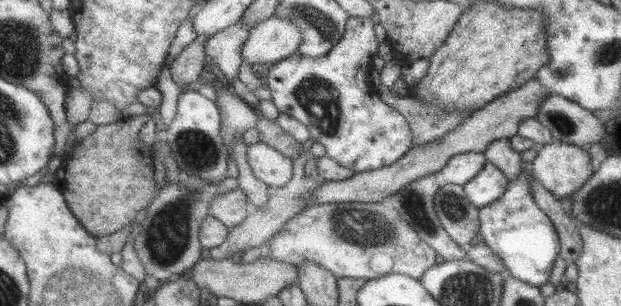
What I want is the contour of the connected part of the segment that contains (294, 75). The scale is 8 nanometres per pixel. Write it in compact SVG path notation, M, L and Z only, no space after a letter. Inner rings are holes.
M350 16L347 20L346 27L345 35L343 35L341 41L333 46L333 49L331 49L327 55L323 55L323 57L307 57L297 52L293 53L291 57L287 57L287 59L277 62L275 65L268 66L267 87L271 90L272 102L277 109L279 109L279 112L292 115L295 119L298 119L301 123L303 123L303 125L306 125L311 139L315 139L316 142L321 143L321 145L323 145L326 149L327 157L330 157L330 159L333 159L342 167L347 167L353 172L365 172L389 167L389 165L393 165L395 161L401 159L413 146L412 131L408 121L405 119L405 116L399 113L397 109L391 107L391 105L388 105L388 100L380 93L379 89L369 81L369 74L375 69L373 65L374 58L378 56L379 51L379 43L377 42L374 29L375 21L373 21L372 18Z

